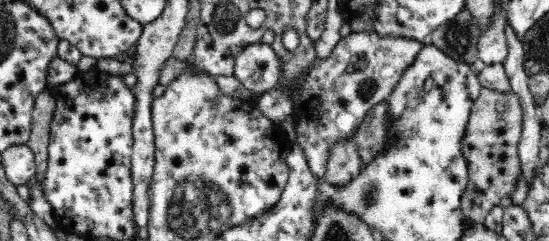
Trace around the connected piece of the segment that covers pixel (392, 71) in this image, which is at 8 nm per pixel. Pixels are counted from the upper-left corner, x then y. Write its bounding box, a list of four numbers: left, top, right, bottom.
[292,33,426,179]

